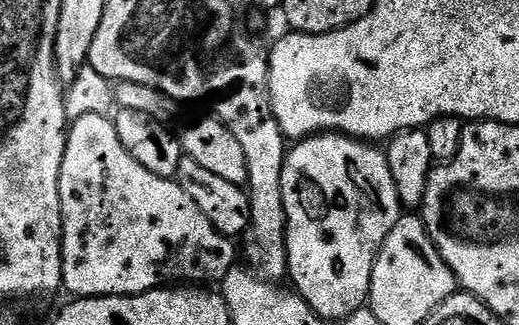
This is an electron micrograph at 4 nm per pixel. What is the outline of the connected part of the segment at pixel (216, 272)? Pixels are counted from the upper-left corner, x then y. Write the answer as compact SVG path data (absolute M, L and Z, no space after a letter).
M85 114L77 121L72 122L68 126L67 136L65 139L65 154L63 155L63 163L61 164L61 174L59 175L59 199L61 200L61 283L64 292L69 292L73 294L74 298L78 297L134 297L137 293L146 293L152 289L159 289L162 287L172 286L174 283L209 283L205 281L214 281L214 283L220 283L224 281L225 277L230 273L233 268L235 268L236 259L239 257L239 249L237 249L230 238L224 237L223 234L219 232L217 228L211 223L211 219L207 219L207 215L203 215L203 211L199 211L199 207L195 203L195 199L191 199L191 195L187 195L187 191L183 191L183 187L178 185L176 180L160 177L155 175L151 171L147 171L147 167L143 167L143 163L138 161L129 154L127 147L123 147L123 143L119 143L119 135L117 134L117 126L108 116L101 116L99 114Z

